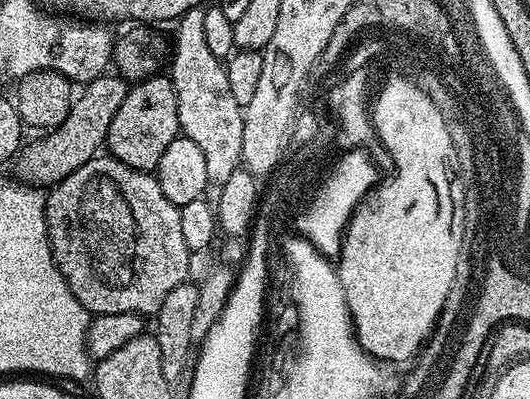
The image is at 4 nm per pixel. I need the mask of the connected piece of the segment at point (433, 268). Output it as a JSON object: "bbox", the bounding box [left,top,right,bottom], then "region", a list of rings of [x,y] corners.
{"bbox":[337,76,459,357],"region":[[[395,76],[380,90],[379,97],[373,100],[375,109],[372,107],[369,112],[370,119],[373,121],[373,132],[379,135],[380,142],[387,147],[387,152],[391,155],[390,163],[397,168],[397,174],[395,179],[387,176],[374,189],[375,201],[367,198],[355,209],[342,239],[342,252],[337,257],[337,263],[343,267],[343,290],[354,329],[358,330],[361,339],[367,348],[373,350],[373,354],[382,356],[407,357],[411,353],[411,348],[415,348],[415,344],[423,340],[423,332],[431,328],[431,320],[435,320],[435,312],[439,312],[439,304],[443,304],[447,284],[451,284],[451,272],[455,272],[455,252],[459,252],[459,204],[455,204],[455,192],[459,192],[459,188],[451,184],[451,172],[447,172],[447,164],[451,164],[451,140],[447,140],[447,132],[443,132],[443,120],[439,120],[439,112],[435,112],[428,89],[416,84],[403,76]]]}

